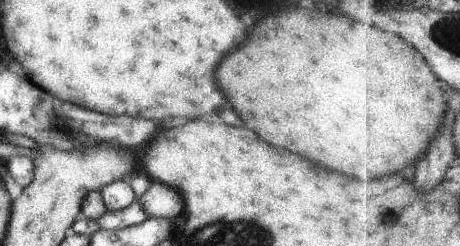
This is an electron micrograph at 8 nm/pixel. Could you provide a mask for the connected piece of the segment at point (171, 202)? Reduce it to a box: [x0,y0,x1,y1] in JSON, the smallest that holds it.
[137,181,184,220]

